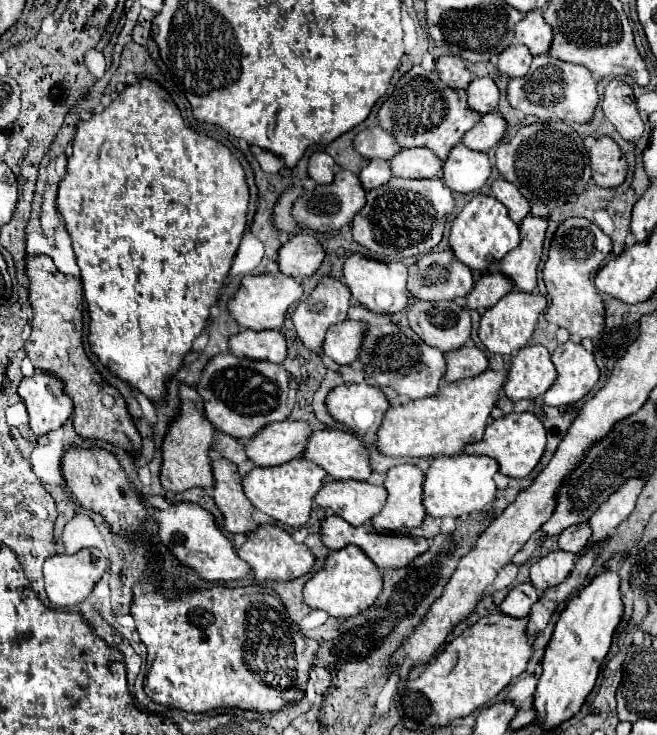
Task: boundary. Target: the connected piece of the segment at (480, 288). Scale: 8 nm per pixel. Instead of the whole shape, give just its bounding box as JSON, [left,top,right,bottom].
[468,270,514,310]

